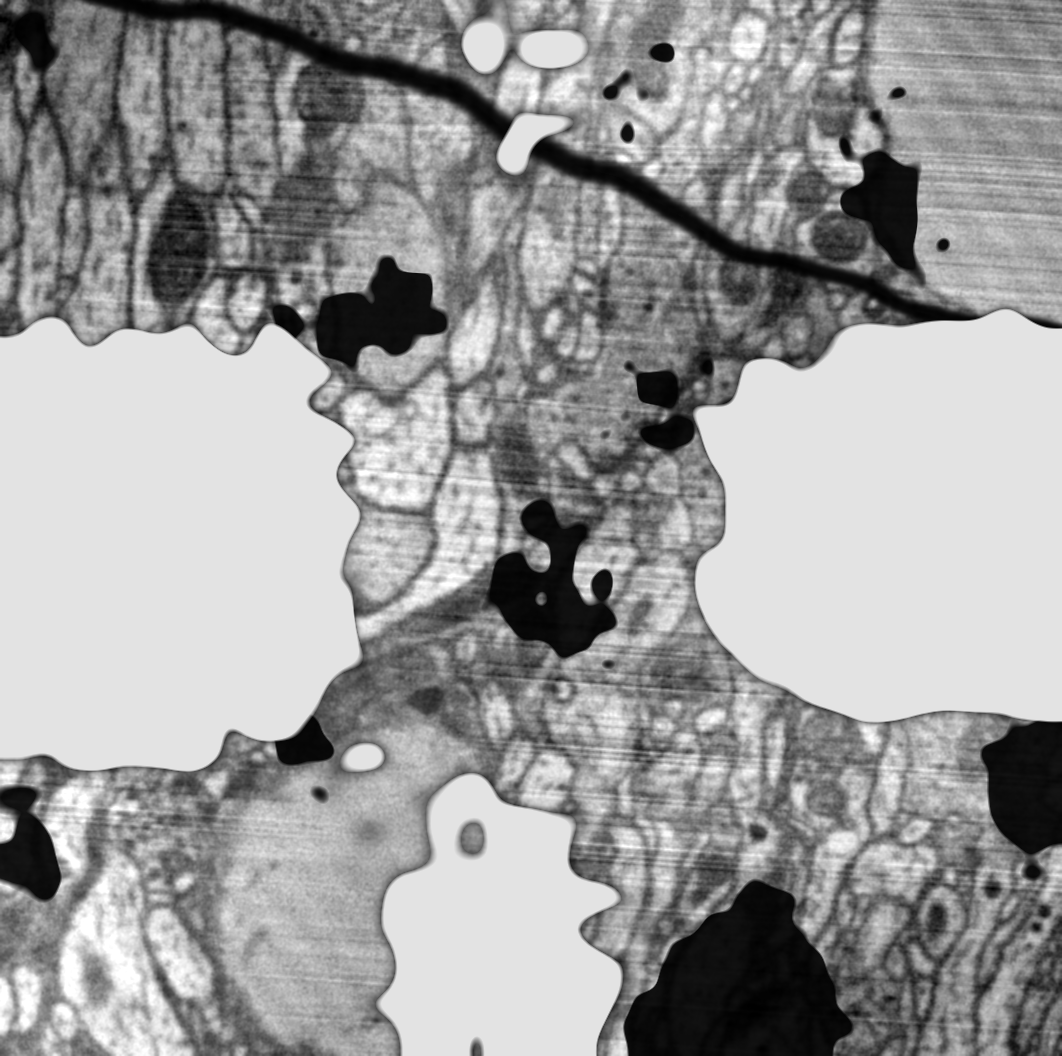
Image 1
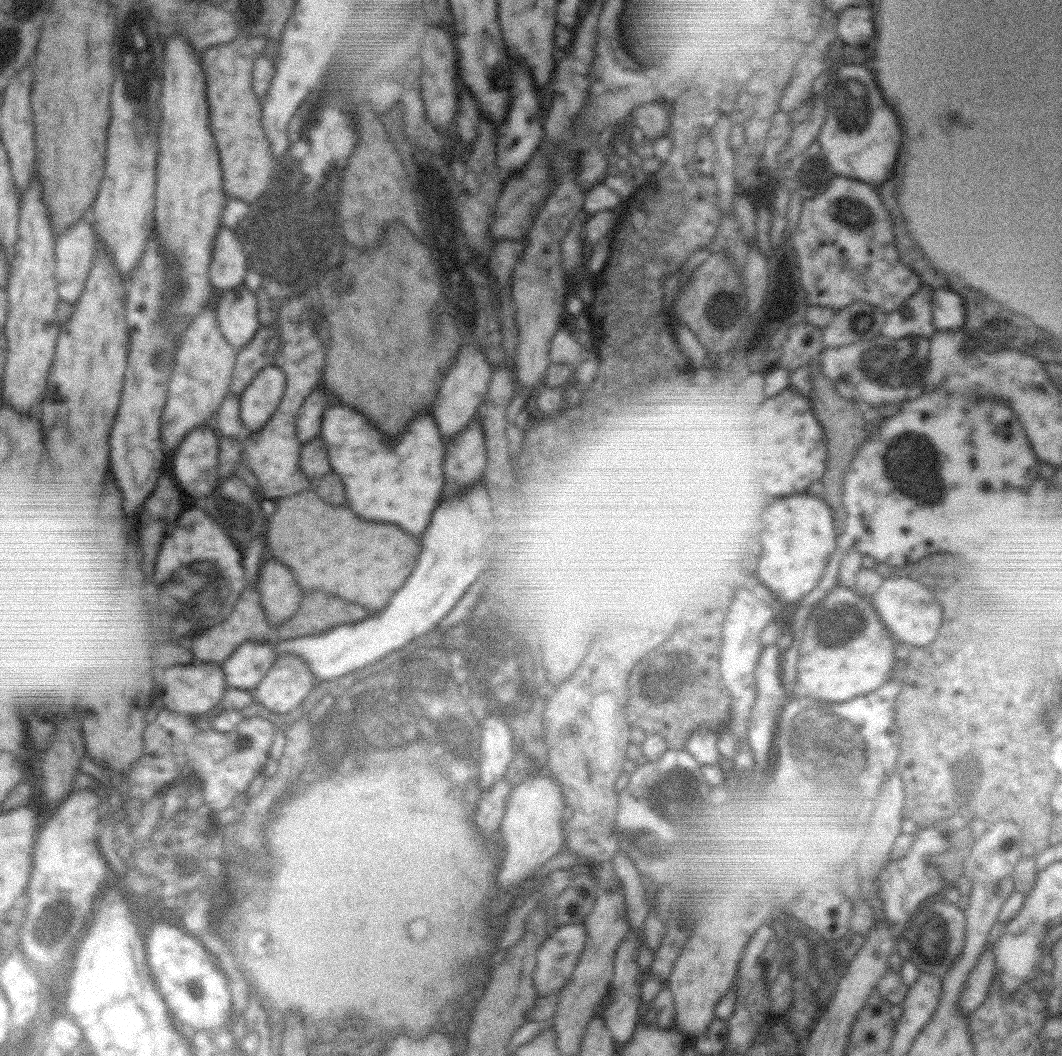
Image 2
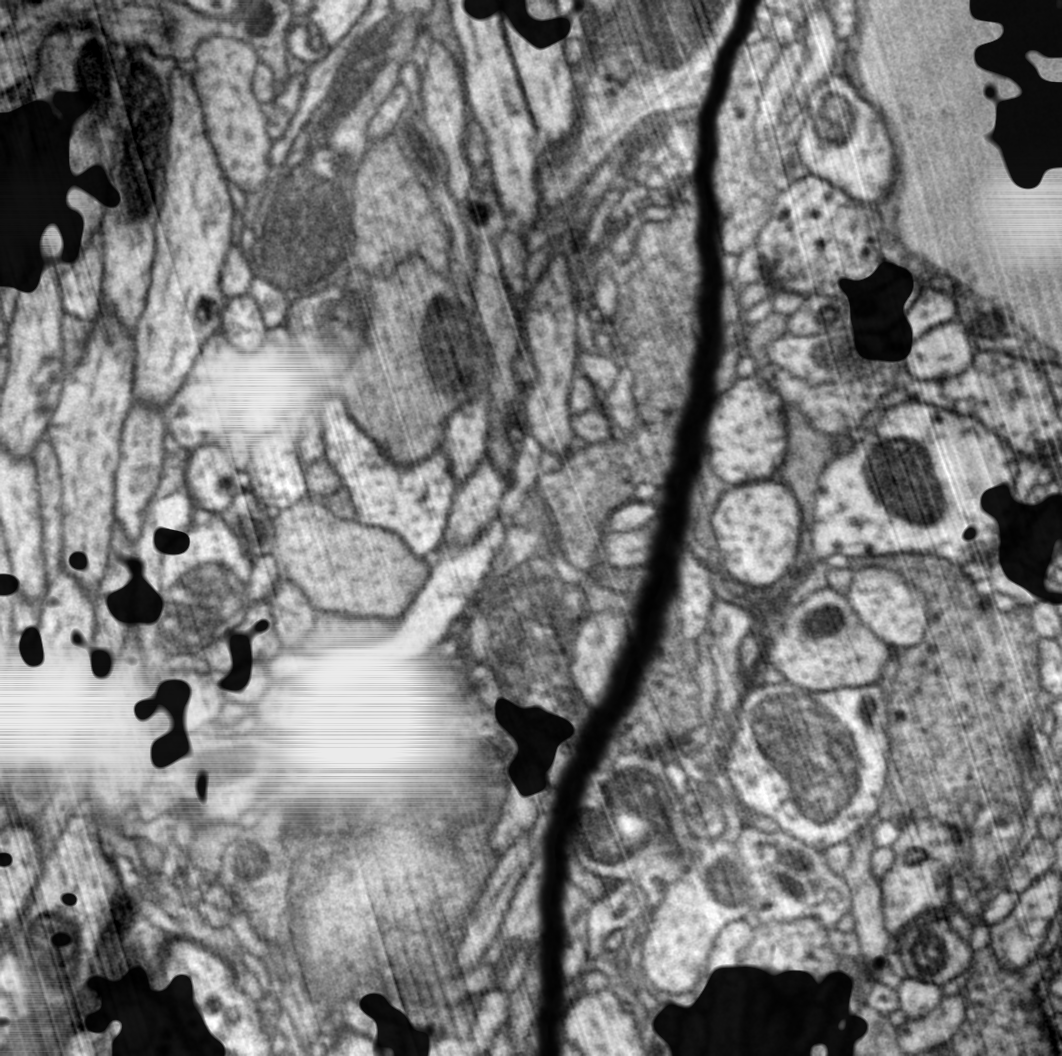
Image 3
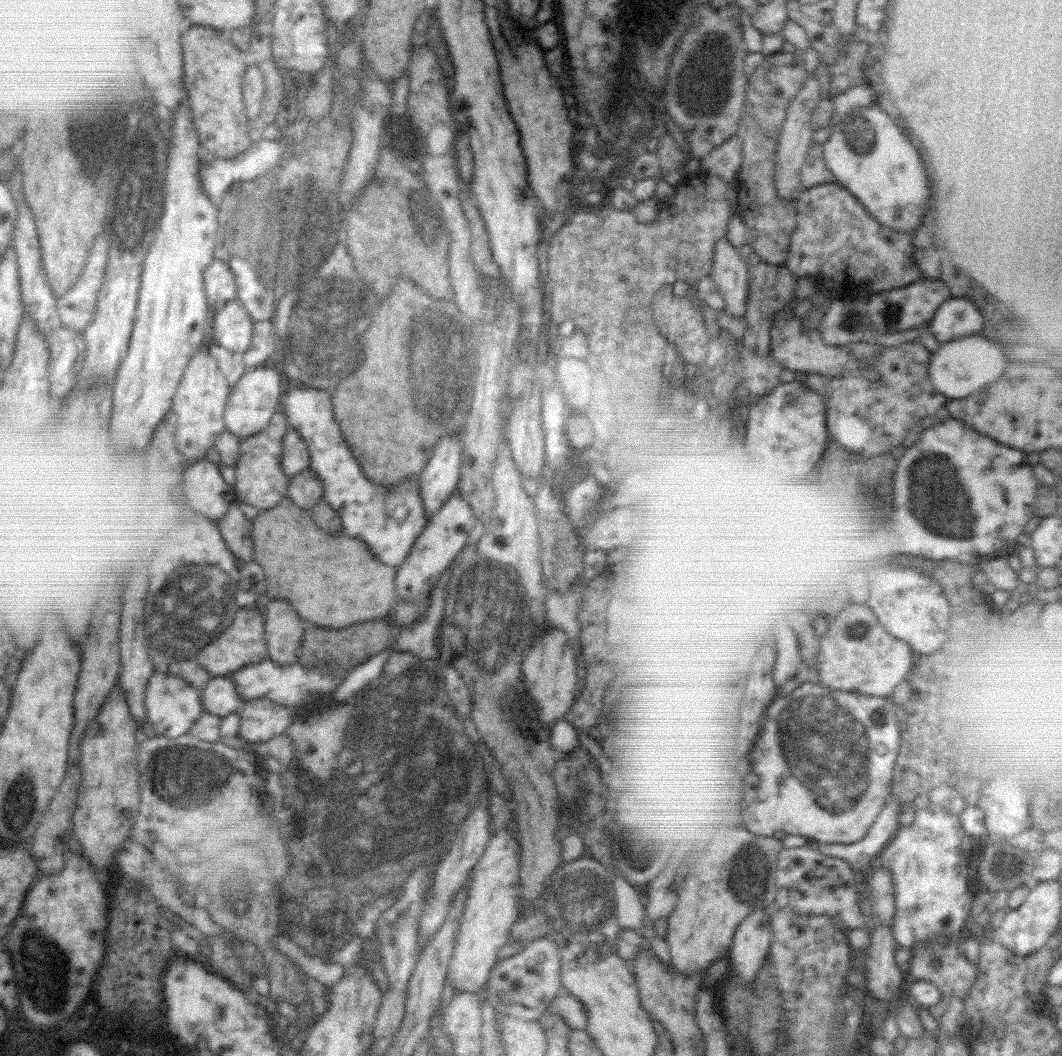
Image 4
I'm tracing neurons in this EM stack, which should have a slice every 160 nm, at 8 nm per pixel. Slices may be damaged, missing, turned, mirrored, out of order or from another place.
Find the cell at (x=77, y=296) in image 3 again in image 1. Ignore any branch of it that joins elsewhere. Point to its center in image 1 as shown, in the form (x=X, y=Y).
(x=74, y=214)

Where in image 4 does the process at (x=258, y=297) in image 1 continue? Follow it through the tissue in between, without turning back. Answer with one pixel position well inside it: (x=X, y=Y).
(x=233, y=326)

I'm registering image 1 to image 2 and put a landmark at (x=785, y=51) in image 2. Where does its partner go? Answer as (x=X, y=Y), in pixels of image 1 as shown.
(x=778, y=70)

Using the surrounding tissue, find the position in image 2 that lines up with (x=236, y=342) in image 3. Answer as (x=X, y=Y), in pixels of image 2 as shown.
(x=228, y=340)

